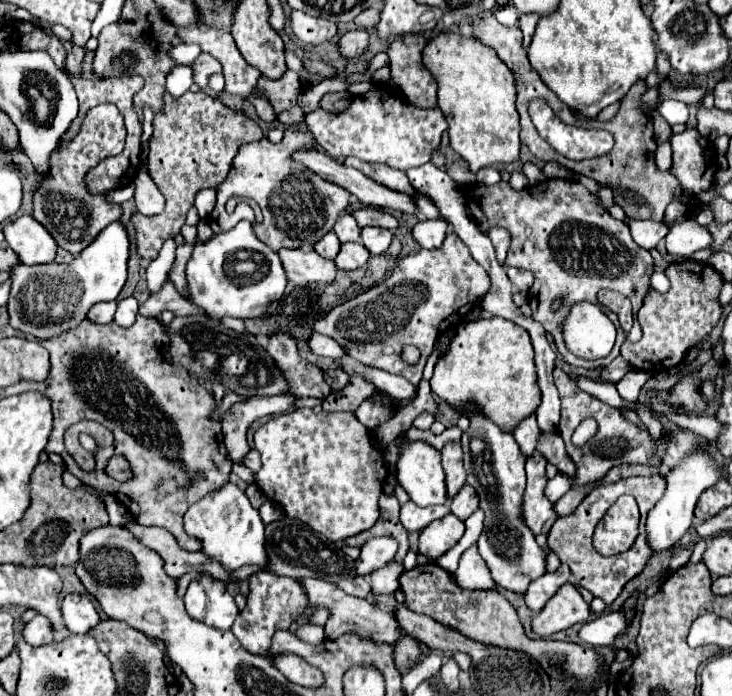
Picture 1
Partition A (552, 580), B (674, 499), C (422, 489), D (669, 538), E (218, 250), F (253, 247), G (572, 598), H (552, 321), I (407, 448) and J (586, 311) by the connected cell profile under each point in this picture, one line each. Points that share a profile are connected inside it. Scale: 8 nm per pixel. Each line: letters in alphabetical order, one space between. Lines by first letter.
A
B D
C I
E F
G
H
J

